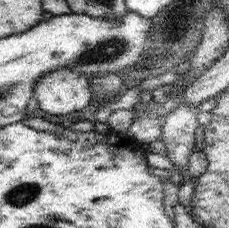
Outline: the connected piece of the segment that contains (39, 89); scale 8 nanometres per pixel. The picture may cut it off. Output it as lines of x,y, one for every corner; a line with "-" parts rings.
56,69
36,81
33,98
49,115
69,115
93,104
89,78
80,71

